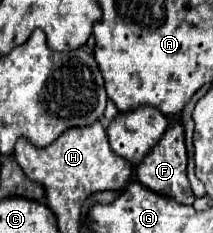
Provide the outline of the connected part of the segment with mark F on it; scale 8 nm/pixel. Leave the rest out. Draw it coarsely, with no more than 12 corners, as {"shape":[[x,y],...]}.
{"shape":[[178,120],[136,168],[148,190],[192,204]]}

